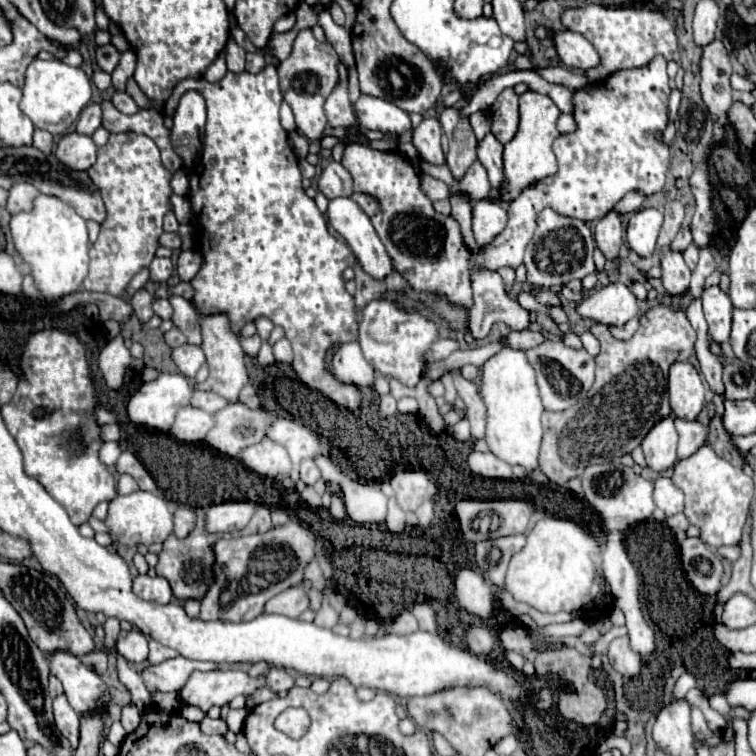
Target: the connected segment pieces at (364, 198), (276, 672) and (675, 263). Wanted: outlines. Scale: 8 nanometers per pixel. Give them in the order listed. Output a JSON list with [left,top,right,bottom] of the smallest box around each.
[[352,193,380,217],[268,669,294,693],[662,251,692,295]]

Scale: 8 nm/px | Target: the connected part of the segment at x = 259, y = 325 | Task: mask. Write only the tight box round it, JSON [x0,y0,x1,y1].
[254,317,274,339]

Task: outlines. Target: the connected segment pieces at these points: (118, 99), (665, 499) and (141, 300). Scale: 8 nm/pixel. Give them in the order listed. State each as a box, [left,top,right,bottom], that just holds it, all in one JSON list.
[[112,91,138,115],[654,475,684,515],[130,289,154,323]]

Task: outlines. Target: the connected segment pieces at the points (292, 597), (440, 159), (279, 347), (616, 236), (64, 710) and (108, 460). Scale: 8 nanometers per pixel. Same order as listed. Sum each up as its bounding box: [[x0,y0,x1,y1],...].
[[264,585,310,619],[412,117,444,165],[272,339,292,363],[594,209,622,261],[54,695,78,749],[100,442,122,467]]

